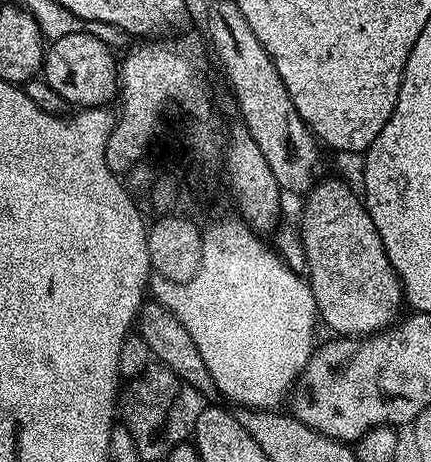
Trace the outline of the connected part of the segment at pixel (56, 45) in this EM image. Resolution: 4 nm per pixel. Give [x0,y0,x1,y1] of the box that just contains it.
[42,31,119,108]

